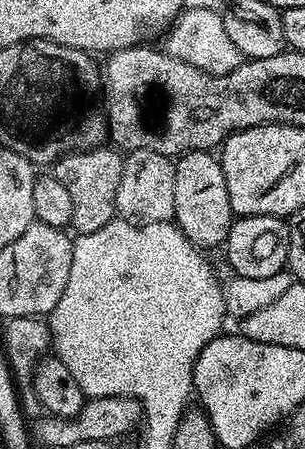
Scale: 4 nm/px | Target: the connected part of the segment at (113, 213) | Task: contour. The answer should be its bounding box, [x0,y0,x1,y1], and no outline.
[51,145,125,235]

